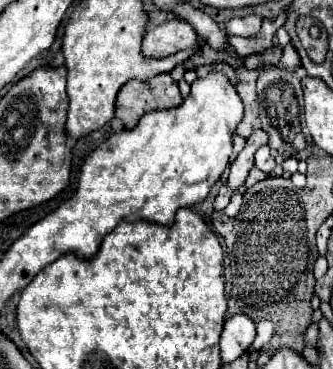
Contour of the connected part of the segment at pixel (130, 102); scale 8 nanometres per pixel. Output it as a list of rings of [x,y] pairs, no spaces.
[[[170,73],[156,75],[148,81],[130,81],[126,83],[116,97],[114,115],[124,123],[126,129],[132,129],[146,111],[170,109],[182,103],[178,83]]]

